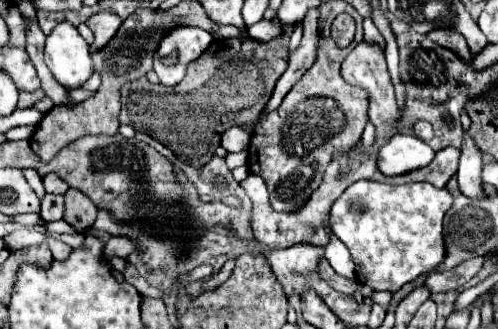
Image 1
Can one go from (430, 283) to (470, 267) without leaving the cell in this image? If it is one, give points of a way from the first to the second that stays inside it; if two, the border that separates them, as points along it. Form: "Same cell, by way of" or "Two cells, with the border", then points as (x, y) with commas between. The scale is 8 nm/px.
Same cell, by way of (452, 282)

